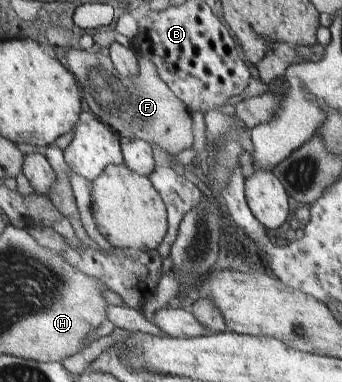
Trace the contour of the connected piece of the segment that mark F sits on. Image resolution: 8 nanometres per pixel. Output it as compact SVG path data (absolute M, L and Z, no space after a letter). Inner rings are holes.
M80 47L71 48L71 51L66 52L65 63L71 73L76 75L83 90L83 98L93 117L98 117L109 127L117 129L122 138L131 137L143 139L148 143L153 142L171 157L190 148L193 139L192 113L185 102L163 81L153 61L135 51L139 59L139 71L129 79L119 73L110 55L77 49Z

